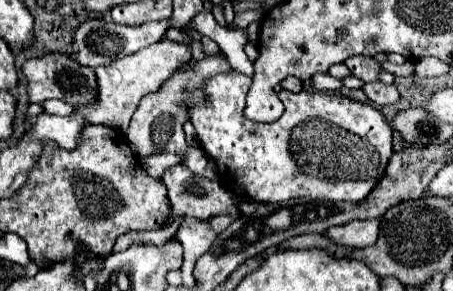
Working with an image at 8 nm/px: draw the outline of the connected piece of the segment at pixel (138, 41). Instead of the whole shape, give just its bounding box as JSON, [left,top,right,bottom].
[75,17,171,69]

